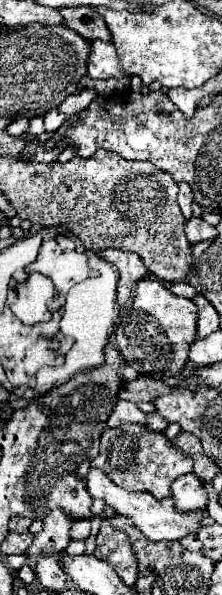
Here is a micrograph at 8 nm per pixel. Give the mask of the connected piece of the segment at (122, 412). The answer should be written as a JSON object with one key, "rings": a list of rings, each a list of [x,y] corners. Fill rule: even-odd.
{"rings":[[[119,401],[115,405],[115,409],[109,415],[107,427],[119,427],[121,423],[139,423],[139,425],[147,425],[147,417],[145,413],[131,401]]]}

